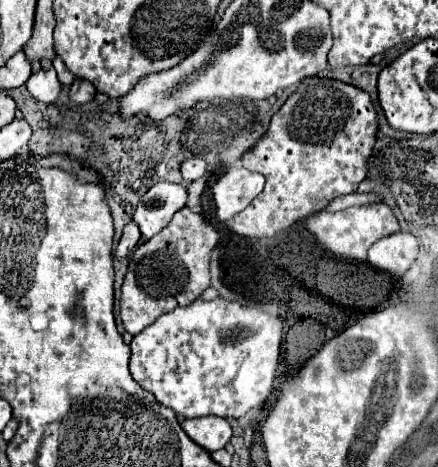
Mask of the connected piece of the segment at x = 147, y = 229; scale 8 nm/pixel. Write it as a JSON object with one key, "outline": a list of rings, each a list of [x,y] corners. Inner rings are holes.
{"outline":[[[160,182],[154,184],[138,202],[134,210],[134,220],[140,226],[142,236],[148,240],[150,236],[158,234],[172,216],[186,206],[186,186],[174,182]]]}

